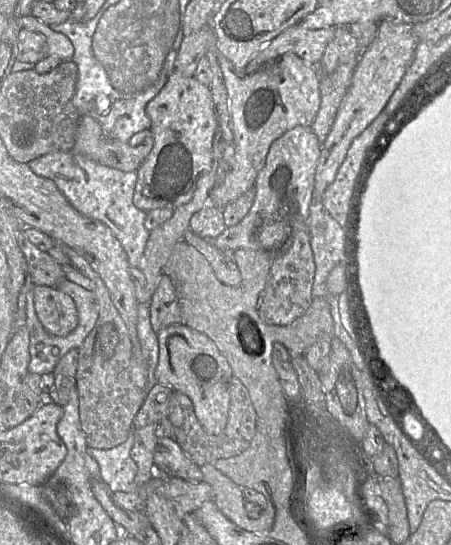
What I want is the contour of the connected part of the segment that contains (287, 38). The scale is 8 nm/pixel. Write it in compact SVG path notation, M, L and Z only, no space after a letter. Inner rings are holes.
M297 24L279 34L272 41L267 43L245 66L243 75L250 75L255 72L262 64L282 57L284 54L295 54L311 65L319 65L325 49L333 39L335 28L306 29Z

